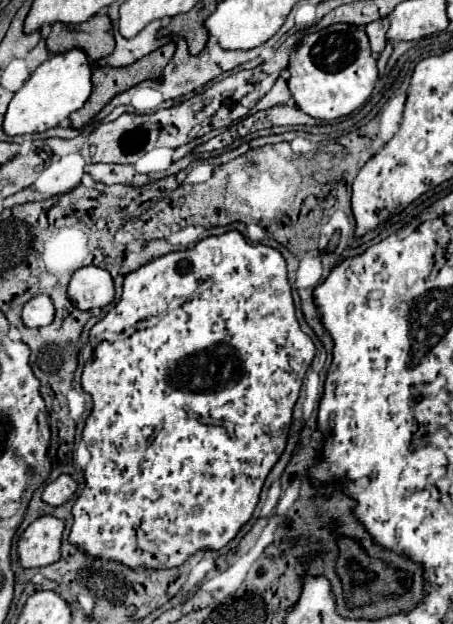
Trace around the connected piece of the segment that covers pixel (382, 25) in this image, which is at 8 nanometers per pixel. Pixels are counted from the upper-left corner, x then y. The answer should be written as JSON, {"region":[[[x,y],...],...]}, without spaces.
{"region":[[[379,18],[379,20],[375,20],[375,22],[365,26],[365,32],[369,36],[369,44],[371,44],[373,56],[379,56],[381,50],[385,48],[385,44],[387,44],[387,40],[385,40],[387,30],[389,30],[389,20],[387,18]]]}

